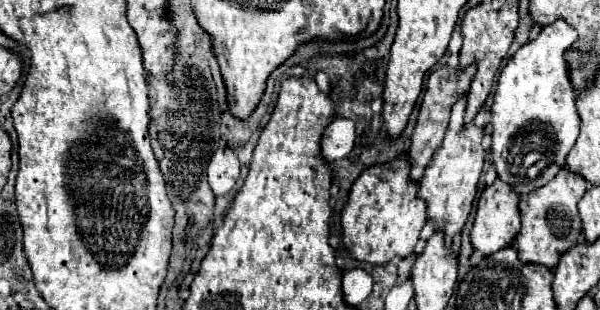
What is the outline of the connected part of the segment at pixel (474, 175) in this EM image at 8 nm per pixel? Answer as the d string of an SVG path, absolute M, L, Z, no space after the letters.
M467 92L463 96L459 96L459 100L455 102L453 112L451 112L449 130L445 134L445 142L437 150L437 154L433 154L433 158L419 182L419 192L417 192L419 198L423 198L429 206L429 220L435 222L437 230L445 230L447 246L451 246L453 236L467 222L467 216L471 212L471 206L473 206L473 200L477 194L477 182L479 182L483 162L485 162L485 148L481 146L485 128L475 126L473 122L471 124L463 122L465 106L467 106Z

